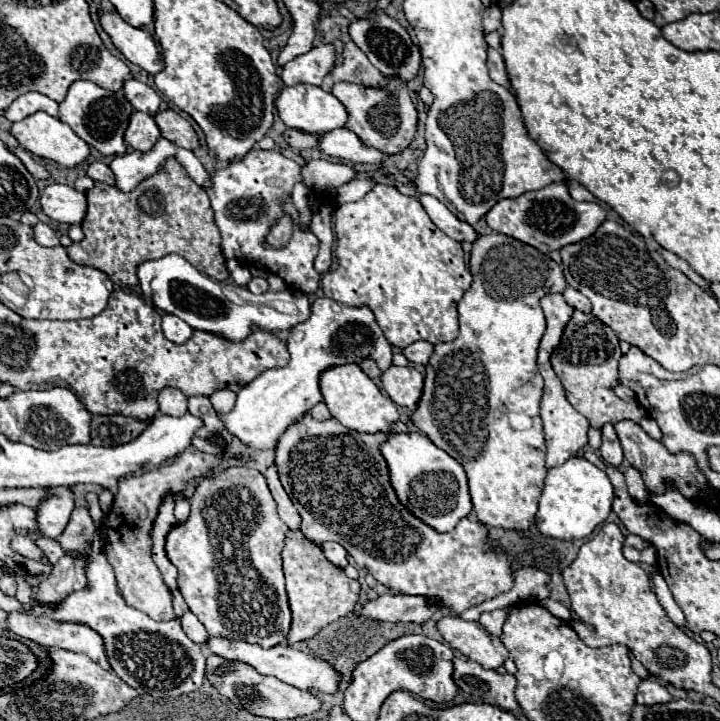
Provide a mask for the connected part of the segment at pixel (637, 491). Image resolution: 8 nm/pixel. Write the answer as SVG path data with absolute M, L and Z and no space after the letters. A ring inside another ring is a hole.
M628 465L626 471L624 471L624 475L626 475L628 491L632 493L632 497L636 497L636 501L644 501L646 503L648 497L650 497L650 493L646 491L646 485L644 485L644 479L642 479L640 471L634 465Z

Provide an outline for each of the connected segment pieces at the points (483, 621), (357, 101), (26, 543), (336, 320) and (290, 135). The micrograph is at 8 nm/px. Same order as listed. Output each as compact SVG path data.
M496 609L496 611L490 611L490 613L482 613L478 623L480 623L490 635L500 637L500 635L502 635L502 625L504 625L506 619L508 619L508 609Z
M388 77L388 85L384 89L366 89L352 83L336 83L332 87L332 95L348 111L348 121L344 127L356 133L364 145L374 147L384 155L400 155L412 143L416 133L416 109L404 81Z
M28 535L28 537L14 537L14 541L12 541L12 549L16 549L18 553L22 553L24 557L42 559L42 553L40 553L40 549L36 549L34 539L36 539L36 535Z
M318 297L310 311L312 313L308 321L290 329L286 341L290 351L288 365L264 371L260 377L244 385L238 393L236 407L228 415L220 415L228 431L254 449L274 447L278 437L292 423L296 423L304 413L322 401L318 377L324 369L344 363L360 363L364 357L374 359L382 371L392 365L392 345L384 337L370 307L348 307L334 299Z
M286 129L284 131L284 139L290 147L294 149L308 149L308 147L318 147L318 137L310 135L306 131L300 129Z

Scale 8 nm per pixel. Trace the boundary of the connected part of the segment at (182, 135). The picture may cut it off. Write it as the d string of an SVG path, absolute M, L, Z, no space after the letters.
M162 109L154 115L154 121L158 125L158 129L162 131L162 137L172 141L174 145L178 147L184 147L184 149L190 149L194 151L198 147L198 137L196 137L196 131L192 129L192 125L180 117L176 111L172 109Z

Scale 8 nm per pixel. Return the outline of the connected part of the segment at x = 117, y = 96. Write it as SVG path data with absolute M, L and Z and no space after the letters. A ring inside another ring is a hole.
M74 81L66 93L66 99L60 103L58 119L70 125L78 137L82 137L90 147L98 149L104 155L120 155L126 151L124 131L132 113L132 105L124 97L124 91L108 91L98 87L92 81Z

